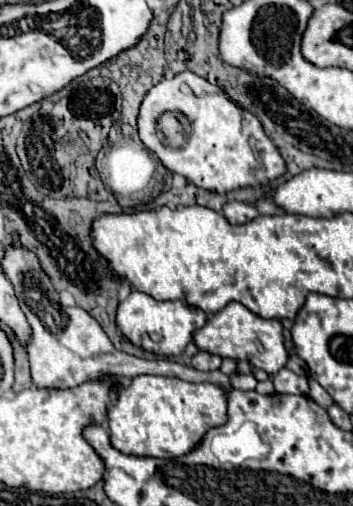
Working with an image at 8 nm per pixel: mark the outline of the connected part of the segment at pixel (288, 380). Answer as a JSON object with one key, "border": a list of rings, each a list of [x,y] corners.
{"border":[[[280,369],[274,375],[274,387],[276,393],[292,393],[292,395],[308,395],[308,381],[306,377],[300,377],[296,373],[292,373],[290,369]]]}

